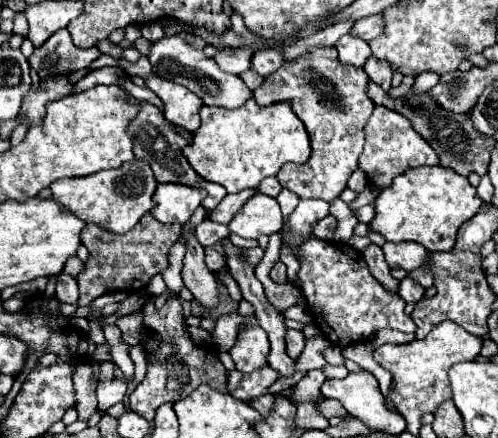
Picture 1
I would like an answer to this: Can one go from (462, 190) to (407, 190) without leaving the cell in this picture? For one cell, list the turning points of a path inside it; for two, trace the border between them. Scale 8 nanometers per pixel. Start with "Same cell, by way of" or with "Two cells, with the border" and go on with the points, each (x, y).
Same cell, by way of (434, 190)

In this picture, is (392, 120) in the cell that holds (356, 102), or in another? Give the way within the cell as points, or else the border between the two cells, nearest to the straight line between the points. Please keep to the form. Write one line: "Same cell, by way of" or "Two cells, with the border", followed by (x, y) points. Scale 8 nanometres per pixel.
Two cells, with the border (359, 168), (359, 158), (360, 155), (363, 153), (363, 148), (365, 145), (364, 127), (366, 126), (368, 119), (372, 116), (375, 106)

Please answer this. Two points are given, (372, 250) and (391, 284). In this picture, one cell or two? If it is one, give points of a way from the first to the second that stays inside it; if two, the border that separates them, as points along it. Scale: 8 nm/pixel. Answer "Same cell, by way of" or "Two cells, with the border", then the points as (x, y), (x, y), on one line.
Same cell, by way of (372, 265)

